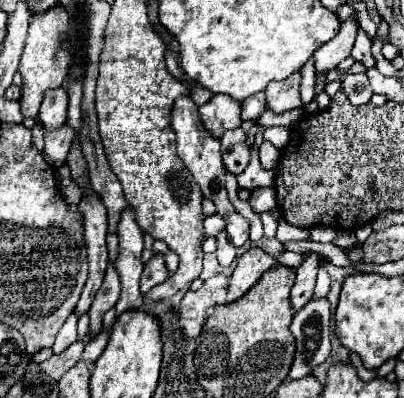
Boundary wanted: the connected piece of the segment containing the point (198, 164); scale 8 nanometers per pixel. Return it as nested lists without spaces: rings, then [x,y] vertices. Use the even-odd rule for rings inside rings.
[[[179,97],[175,101],[173,111],[171,111],[171,129],[177,133],[177,155],[179,155],[179,159],[185,163],[185,167],[189,169],[193,179],[199,183],[203,197],[211,199],[217,207],[217,213],[221,217],[225,217],[225,223],[227,223],[225,229],[227,229],[233,245],[241,247],[249,239],[249,221],[233,209],[231,201],[227,197],[225,167],[223,167],[223,161],[221,161],[221,143],[219,143],[219,139],[215,139],[213,135],[209,135],[205,131],[205,127],[201,125],[201,121],[197,117],[197,105],[189,97]]]

